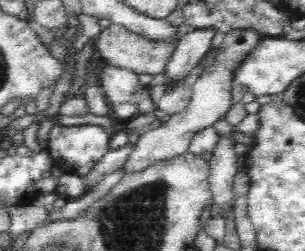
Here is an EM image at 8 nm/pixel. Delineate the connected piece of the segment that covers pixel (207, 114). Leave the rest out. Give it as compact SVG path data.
M252 29L227 31L219 49L217 49L217 57L215 57L213 65L207 71L203 71L195 81L191 89L192 95L189 104L179 113L166 117L159 127L140 134L134 143L134 150L129 154L122 167L124 173L137 173L137 171L143 171L155 163L183 155L188 151L193 134L211 127L213 123L225 116L230 107L234 105L231 100L234 71L238 70L247 54L250 54L250 51L253 51L262 39L264 37Z

